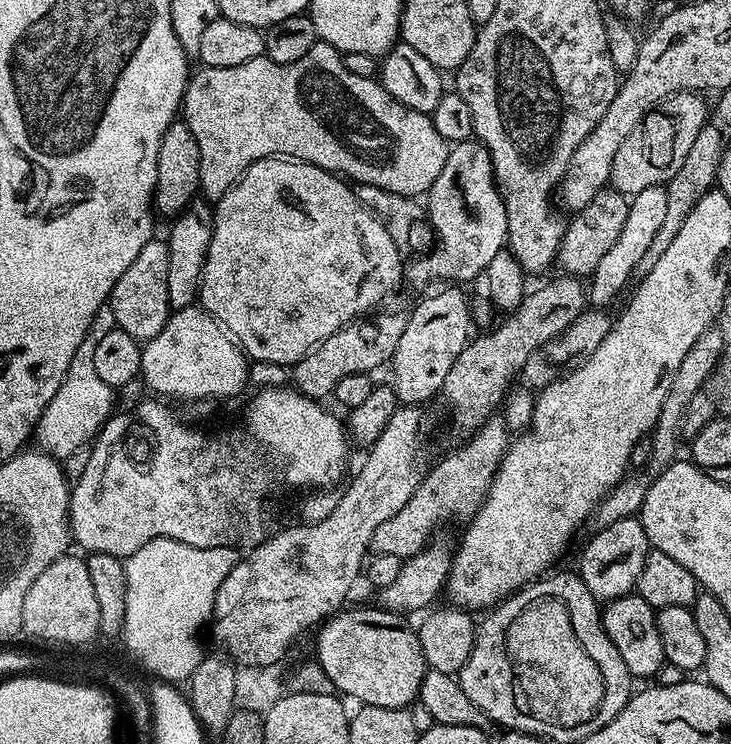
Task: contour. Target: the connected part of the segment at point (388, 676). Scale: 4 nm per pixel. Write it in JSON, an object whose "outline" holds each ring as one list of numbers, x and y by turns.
{"outline":[[379,606,351,608,327,617,319,625,316,663,326,670,326,678,334,682,337,693,353,696,364,706,407,709,419,697,426,671,417,629,404,624,403,615]]}

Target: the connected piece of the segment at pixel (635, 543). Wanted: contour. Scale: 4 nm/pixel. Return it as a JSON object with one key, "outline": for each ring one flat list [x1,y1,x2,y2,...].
{"outline":[[639,519,619,520,610,526,593,531,584,553,580,556,580,581,594,594,597,602,617,600,629,595,638,582,638,574,642,574,642,566,646,562,650,545,646,538,646,530]]}

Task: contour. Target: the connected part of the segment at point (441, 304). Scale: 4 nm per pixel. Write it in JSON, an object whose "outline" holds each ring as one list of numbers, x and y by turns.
{"outline":[[448,286,445,292,436,292,433,296,428,296,412,313,407,313,402,330,402,338,398,338,398,346,394,350,390,361,392,377,390,383,396,392,396,399,404,406,424,406,427,400,432,400,441,395,444,391,446,374,450,374,450,366,454,366,454,358,462,354,462,350,467,346,472,324,474,325,474,312,468,308,468,300,460,292,455,292,455,287]]}

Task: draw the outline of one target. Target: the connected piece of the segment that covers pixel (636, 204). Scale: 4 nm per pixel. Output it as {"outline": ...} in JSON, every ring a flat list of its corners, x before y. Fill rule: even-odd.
{"outline":[[650,186,642,190,637,196,631,197,626,214,626,226,622,226,622,234,618,234,618,242,610,246,610,250,598,262,598,266,593,270,590,283,586,288,586,296,593,305,608,306,616,300,616,295,628,284,628,279,636,276,638,262,642,262,642,254,650,250,650,242,654,242,654,234,662,227,662,222,666,219,666,194,667,187]]}

